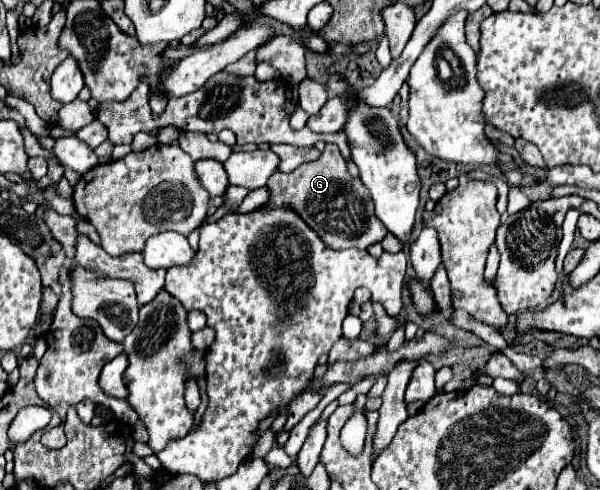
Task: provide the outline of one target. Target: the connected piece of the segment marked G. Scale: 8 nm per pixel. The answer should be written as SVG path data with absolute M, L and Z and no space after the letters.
M325 145L325 151L317 161L305 163L293 173L277 171L269 179L267 187L271 189L271 199L267 205L291 205L333 249L367 249L369 245L381 241L387 233L385 225L381 225L373 213L369 191L359 179L353 179L347 173L345 159L341 159L337 145Z

